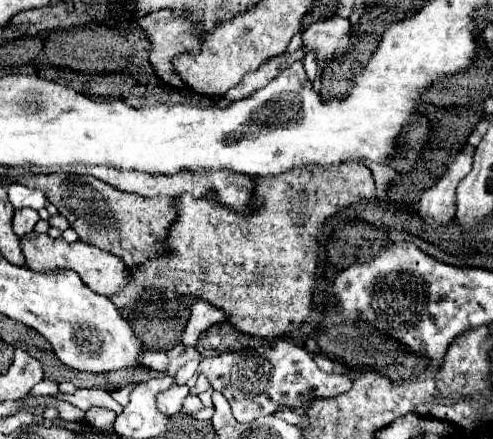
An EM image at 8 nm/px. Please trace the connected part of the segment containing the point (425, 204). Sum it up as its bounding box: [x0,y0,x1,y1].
[418,145,474,225]

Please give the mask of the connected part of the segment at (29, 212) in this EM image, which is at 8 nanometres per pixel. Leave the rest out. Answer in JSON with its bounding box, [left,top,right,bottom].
[14,209,40,237]

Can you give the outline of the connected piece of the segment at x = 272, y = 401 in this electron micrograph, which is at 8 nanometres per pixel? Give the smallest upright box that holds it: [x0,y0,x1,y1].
[186,339,352,423]

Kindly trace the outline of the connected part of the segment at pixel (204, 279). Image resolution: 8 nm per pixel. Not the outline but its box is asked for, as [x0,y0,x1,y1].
[112,161,376,339]

